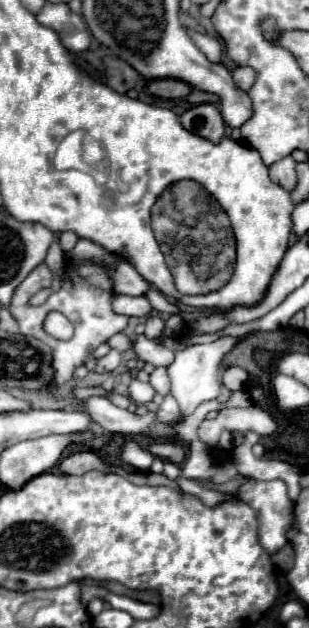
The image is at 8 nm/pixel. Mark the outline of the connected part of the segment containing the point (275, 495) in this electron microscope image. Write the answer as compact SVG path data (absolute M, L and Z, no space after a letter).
M247 479L239 487L239 497L259 513L259 541L275 553L287 545L287 529L293 523L293 503L287 495L287 485L281 479L255 481Z

